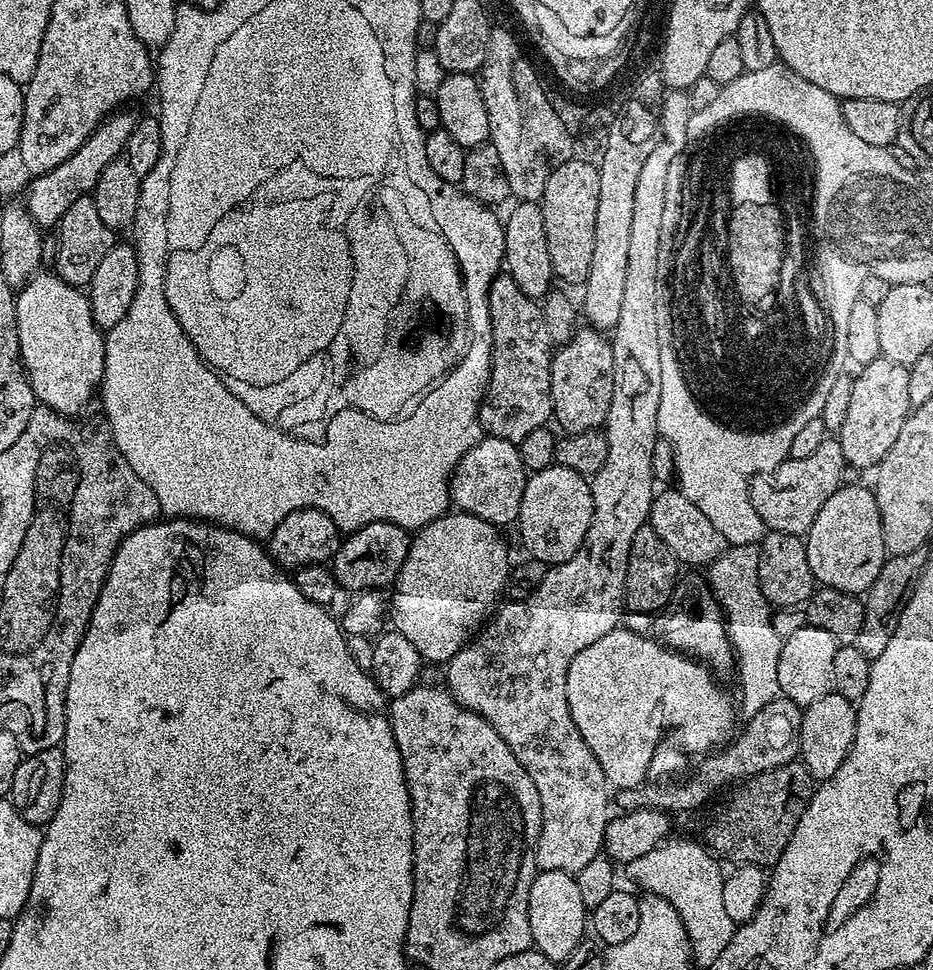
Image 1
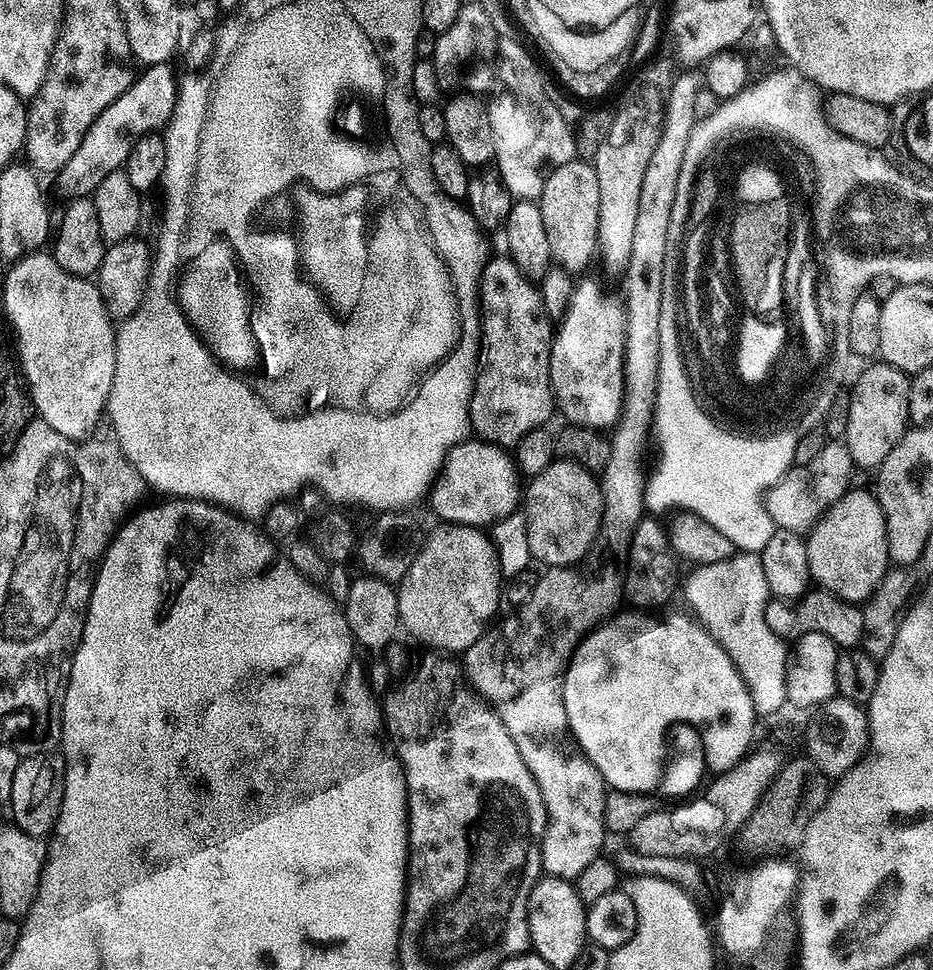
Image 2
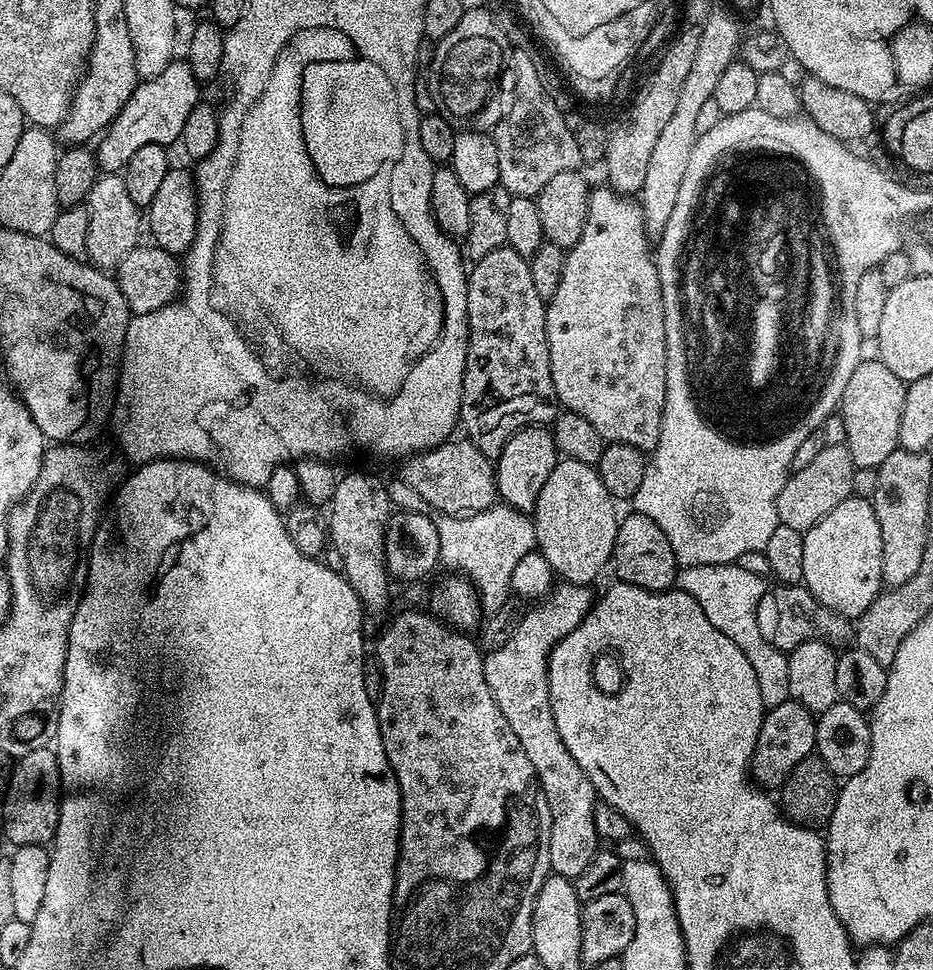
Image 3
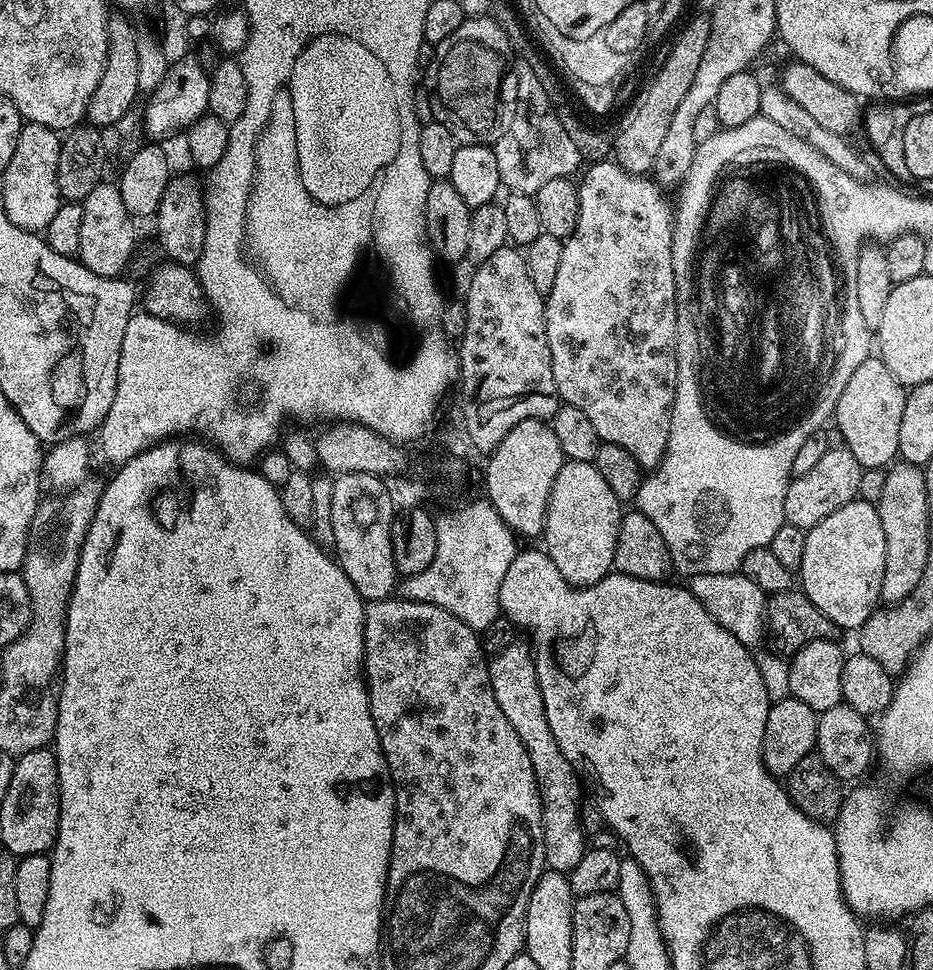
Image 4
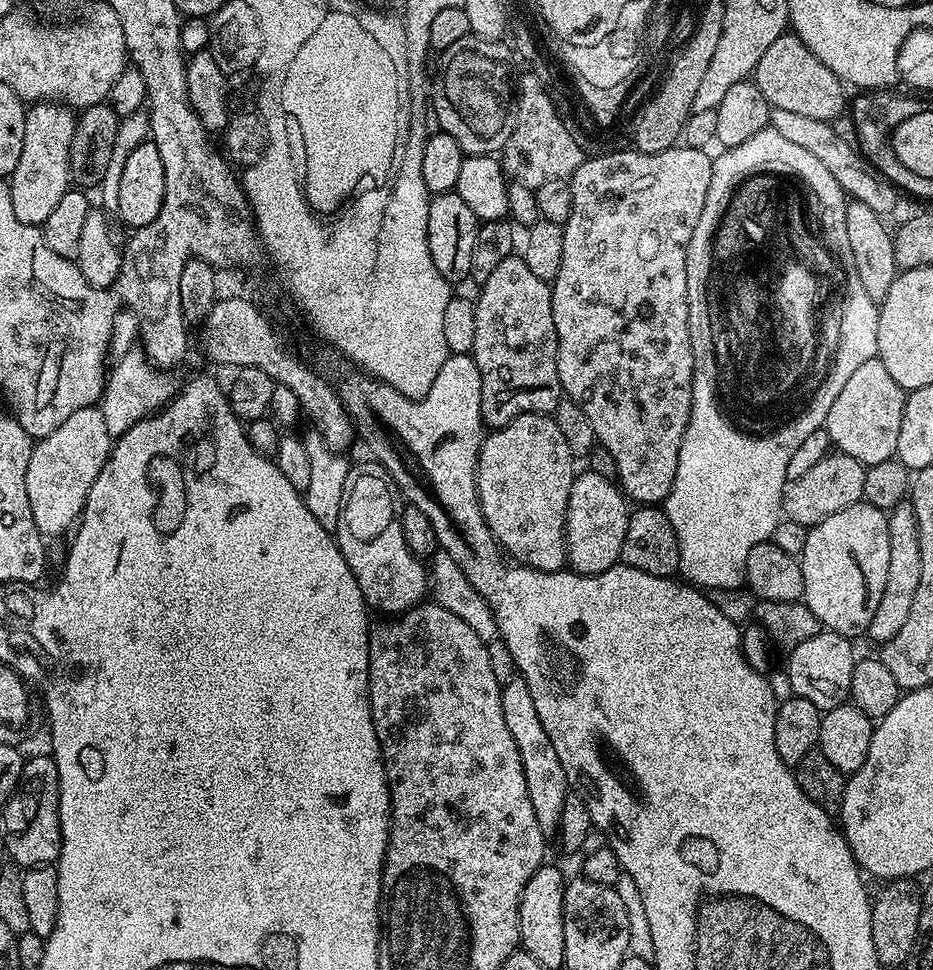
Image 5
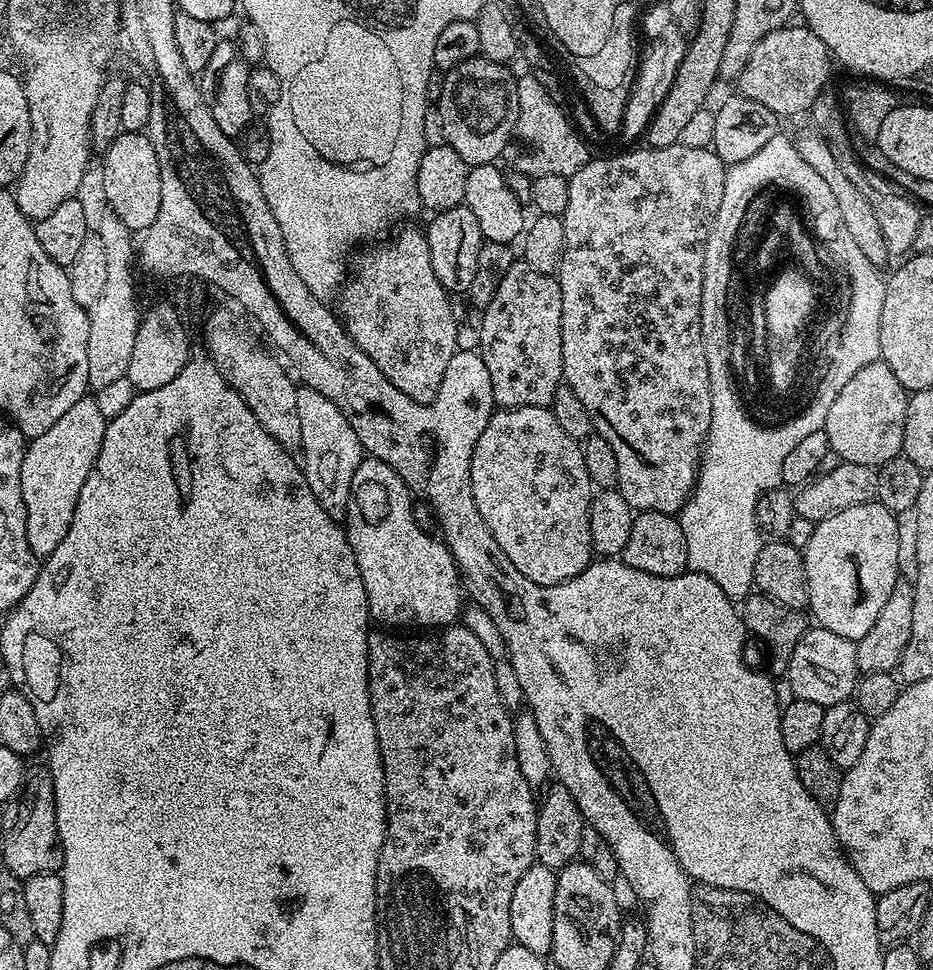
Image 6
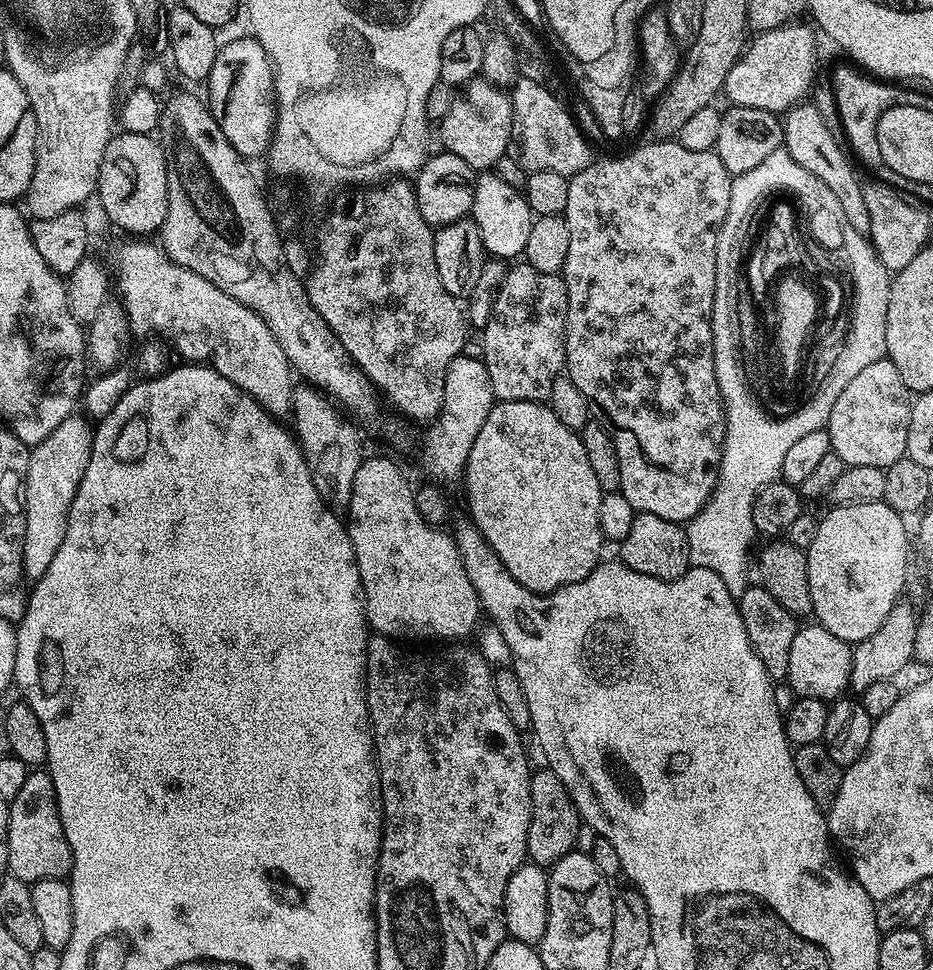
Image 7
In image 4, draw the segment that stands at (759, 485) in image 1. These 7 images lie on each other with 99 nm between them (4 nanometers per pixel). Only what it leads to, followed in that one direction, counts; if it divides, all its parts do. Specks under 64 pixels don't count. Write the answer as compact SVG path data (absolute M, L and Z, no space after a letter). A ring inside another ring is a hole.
M846 447L829 448L825 456L807 474L793 476L788 481L784 503L784 523L793 524L805 530L818 526L822 518L834 514L842 506L859 497L858 482L862 469L858 458Z

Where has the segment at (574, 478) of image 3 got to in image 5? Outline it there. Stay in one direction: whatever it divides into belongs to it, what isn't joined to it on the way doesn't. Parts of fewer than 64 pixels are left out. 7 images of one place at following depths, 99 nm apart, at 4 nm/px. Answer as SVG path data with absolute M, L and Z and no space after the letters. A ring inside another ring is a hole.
M591 470L581 471L570 486L570 502L564 527L564 541L568 544L567 563L571 571L584 576L602 574L602 570L610 570L621 563L620 551L626 538L629 515L629 501L611 479Z

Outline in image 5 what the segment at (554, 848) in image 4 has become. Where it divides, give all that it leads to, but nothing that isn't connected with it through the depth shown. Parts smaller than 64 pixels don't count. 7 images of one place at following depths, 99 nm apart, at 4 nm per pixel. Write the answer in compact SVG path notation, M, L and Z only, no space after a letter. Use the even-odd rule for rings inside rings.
M519 678L505 683L500 690L502 698L502 718L506 718L506 727L514 737L514 746L518 746L518 754L522 758L522 770L526 774L526 790L530 790L530 806L534 806L534 818L538 818L538 826L546 838L559 833L562 806L570 795L570 785L566 778L566 770L562 770L562 762L558 762L558 753L554 751L554 742L550 742L550 734L542 727L538 719L538 709L534 706L534 697L530 695L530 686Z

